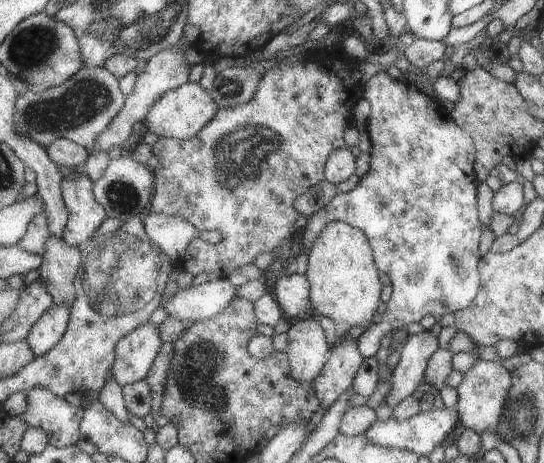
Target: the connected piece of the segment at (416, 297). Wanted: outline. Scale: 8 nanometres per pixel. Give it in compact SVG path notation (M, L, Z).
M385 70L379 71L365 83L365 93L362 93L362 98L368 101L370 105L368 120L365 123L368 138L370 139L370 167L368 167L368 173L359 179L354 189L345 194L339 192L326 207L322 207L320 211L313 214L306 222L303 229L303 251L308 255L308 251L312 248L312 245L316 243L318 237L322 236L322 229L326 229L326 225L329 225L330 221L348 223L355 229L360 229L365 234L371 253L373 254L373 261L376 263L377 271L386 274L390 278L391 284L391 294L384 300L386 307L381 314L382 321L371 324L357 339L357 347L361 351L362 358L368 358L373 357L376 351L378 351L380 347L379 341L382 336L386 336L394 330L404 328L409 323L419 322L425 315L430 314L437 320L448 313L457 312L472 304L474 297L477 296L478 273L480 272L476 271L476 261L478 261L476 247L478 247L478 237L480 237L480 223L478 223L478 217L476 217L476 177L474 177L476 151L473 147L473 141L465 130L460 129L456 125L452 118L448 119L448 112L444 111L445 108L440 107L435 99L430 99L430 97L418 93L411 83L407 81L401 83L400 81L391 79L385 73Z

